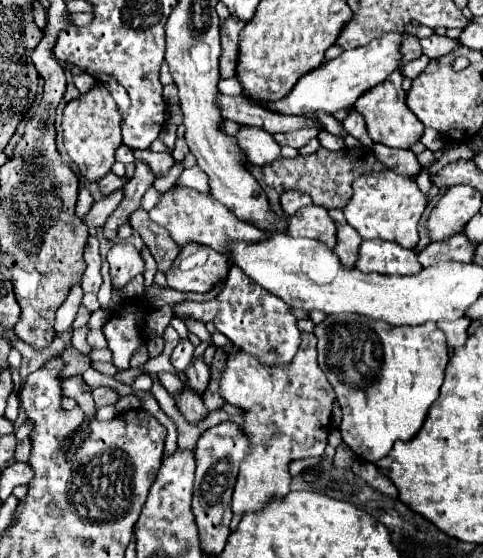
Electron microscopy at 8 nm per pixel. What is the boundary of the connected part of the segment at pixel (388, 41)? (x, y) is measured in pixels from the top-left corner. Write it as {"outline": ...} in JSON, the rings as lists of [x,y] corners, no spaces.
{"outline":[[[384,34],[384,36],[372,40],[368,46],[360,46],[356,50],[346,50],[338,58],[328,60],[322,66],[310,70],[296,82],[292,92],[286,94],[282,100],[276,100],[276,102],[252,100],[252,104],[260,104],[278,114],[302,114],[302,110],[314,110],[314,112],[322,110],[326,114],[334,114],[338,110],[350,110],[354,106],[354,102],[366,90],[384,82],[398,68],[398,60],[400,60],[398,46],[400,46],[400,34]]]}

